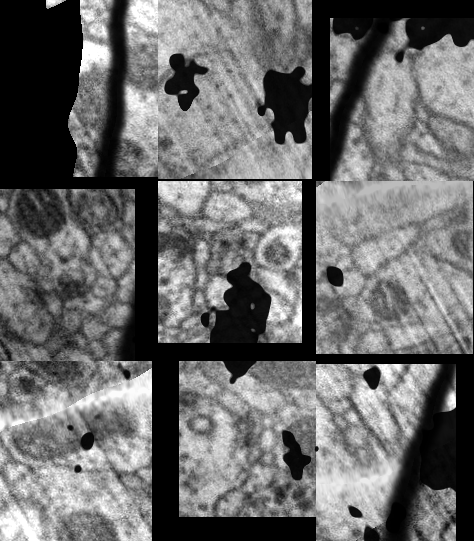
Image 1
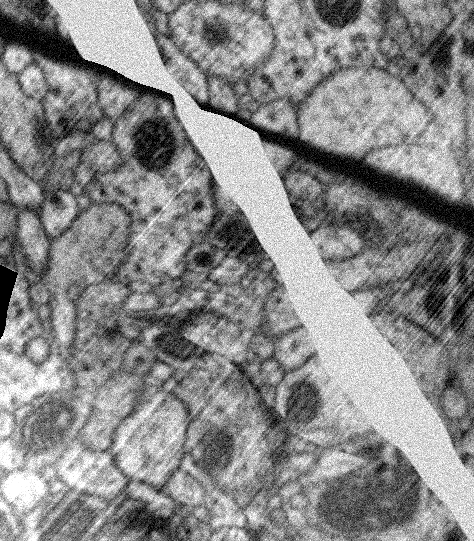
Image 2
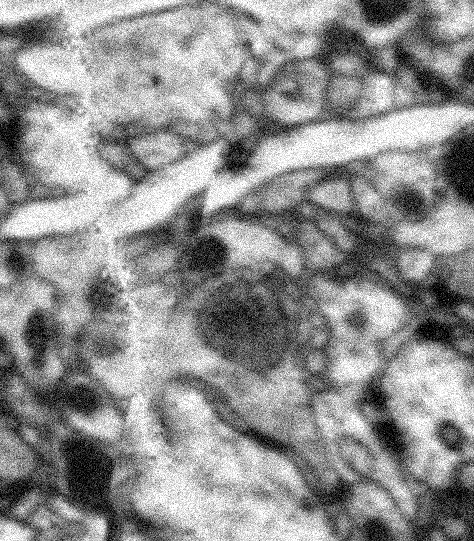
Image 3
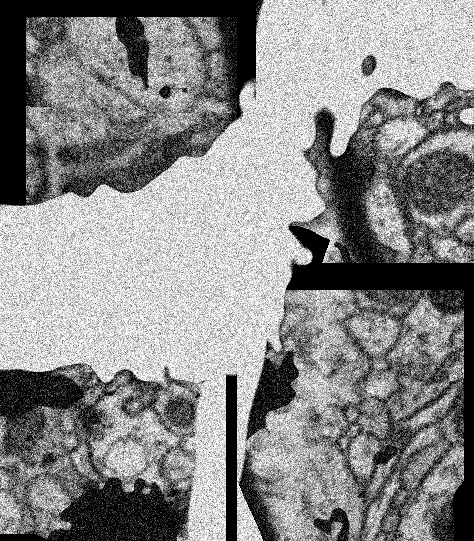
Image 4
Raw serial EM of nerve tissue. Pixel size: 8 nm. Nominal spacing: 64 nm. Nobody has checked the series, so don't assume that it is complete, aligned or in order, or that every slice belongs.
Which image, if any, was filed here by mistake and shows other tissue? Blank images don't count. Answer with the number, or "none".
3

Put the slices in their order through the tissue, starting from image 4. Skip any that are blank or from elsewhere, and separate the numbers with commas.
4, 2, 1

